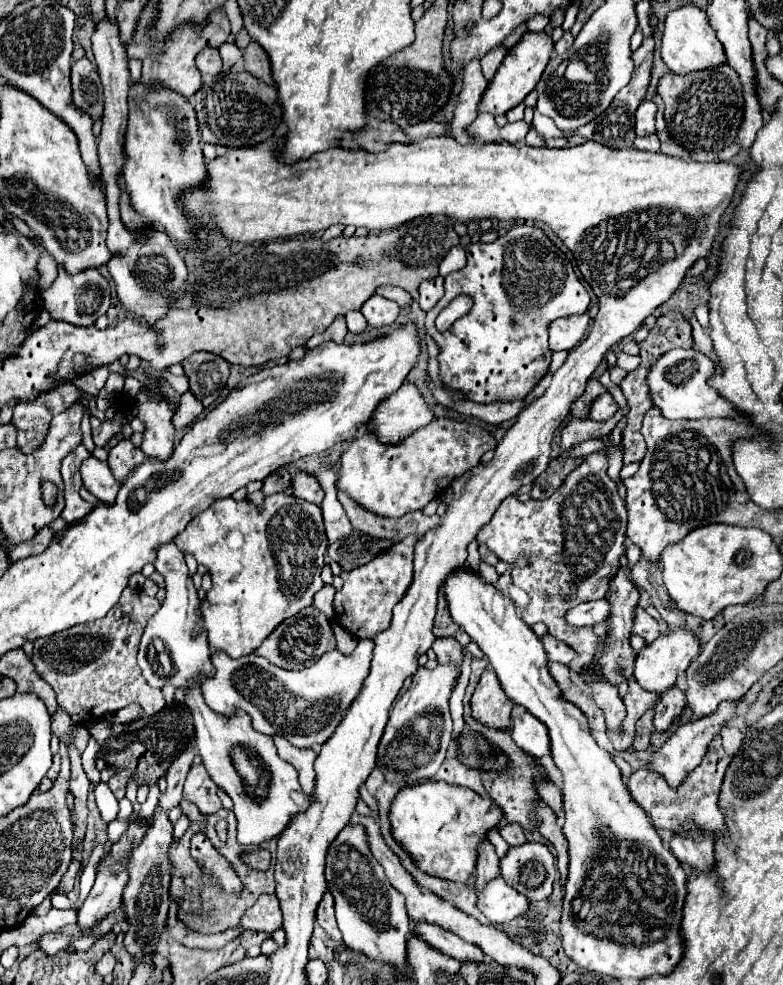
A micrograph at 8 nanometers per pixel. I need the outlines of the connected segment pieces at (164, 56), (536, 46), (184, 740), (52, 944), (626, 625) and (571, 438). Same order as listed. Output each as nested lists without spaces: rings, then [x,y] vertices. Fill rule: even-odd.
[[[219,8],[219,12],[211,12],[211,24],[207,24],[207,28],[179,28],[179,32],[175,32],[175,36],[171,36],[171,40],[167,40],[167,44],[163,44],[161,54],[151,52],[151,44],[139,46],[135,42],[127,44],[127,54],[131,58],[141,58],[141,60],[145,58],[143,60],[144,70],[141,75],[142,82],[153,82],[159,78],[167,88],[189,98],[201,86],[201,72],[195,66],[195,56],[207,46],[207,42],[217,42],[217,48],[219,48],[227,40],[229,34],[231,34],[229,20],[227,20],[223,8]]]
[[[527,32],[505,56],[503,64],[499,66],[493,82],[487,86],[481,102],[479,112],[491,112],[493,116],[505,114],[513,106],[521,104],[523,98],[537,86],[539,76],[543,74],[543,68],[547,66],[549,58],[553,56],[553,40],[545,32]]]
[[[167,704],[161,712],[155,716],[143,716],[137,722],[131,724],[117,724],[109,726],[105,720],[95,722],[91,728],[91,736],[99,742],[99,752],[97,758],[103,758],[107,766],[113,766],[117,772],[113,778],[107,782],[109,788],[113,790],[115,798],[121,800],[125,796],[125,788],[129,778],[137,780],[137,786],[153,786],[161,776],[165,776],[167,768],[175,760],[175,756],[187,748],[189,742],[193,742],[193,720],[191,712],[187,710],[185,704]]]
[[[73,924],[73,926],[65,926],[61,928],[59,932],[47,932],[43,934],[39,940],[37,940],[37,948],[41,952],[45,952],[47,956],[53,956],[57,954],[59,950],[65,950],[71,942],[79,940],[79,926]]]
[[[621,566],[617,576],[611,580],[607,600],[611,602],[611,616],[607,620],[611,624],[611,632],[609,632],[607,640],[605,640],[605,652],[601,656],[601,668],[603,668],[603,678],[605,680],[609,680],[613,684],[619,684],[619,682],[627,680],[627,674],[633,668],[633,660],[637,656],[637,652],[629,644],[629,638],[631,638],[631,632],[633,632],[633,616],[635,616],[635,606],[639,602],[639,590],[629,580],[625,566]]]
[[[619,410],[611,420],[599,420],[599,422],[573,418],[561,432],[561,452],[569,450],[577,442],[591,440],[591,438],[601,438],[605,434],[609,436],[621,418],[623,418],[623,410]]]

